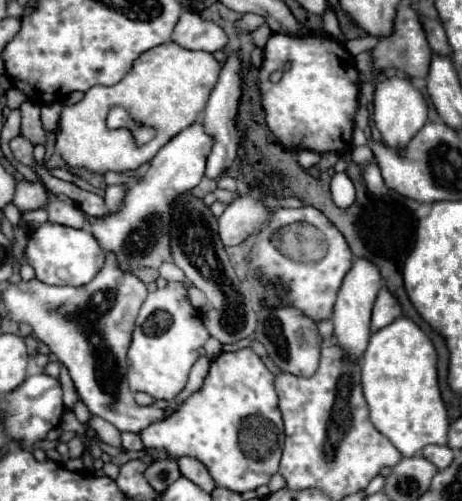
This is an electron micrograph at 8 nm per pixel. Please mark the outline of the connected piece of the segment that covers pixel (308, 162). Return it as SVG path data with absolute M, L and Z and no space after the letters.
M300 151L298 153L298 163L302 169L312 169L318 161L320 161L320 153L312 153L312 151Z

